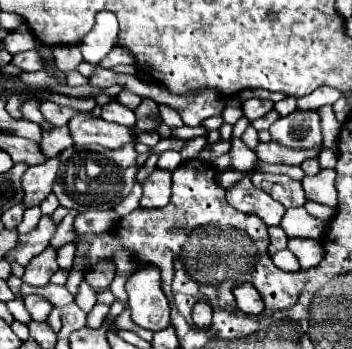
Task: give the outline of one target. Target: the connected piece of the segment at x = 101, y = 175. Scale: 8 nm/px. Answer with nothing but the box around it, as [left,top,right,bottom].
[52,142,138,212]

